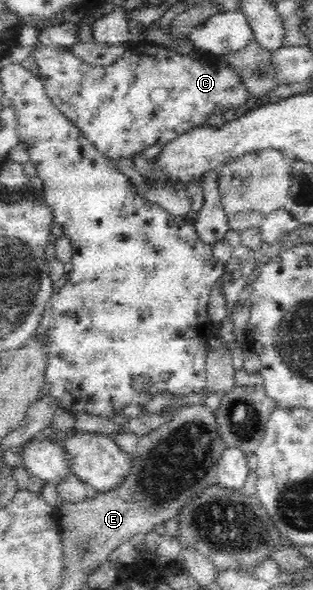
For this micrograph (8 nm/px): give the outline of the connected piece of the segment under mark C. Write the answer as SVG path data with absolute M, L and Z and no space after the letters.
M143 39L129 44L123 55L118 57L114 63L108 64L108 66L94 66L88 64L88 62L85 62L82 58L75 56L70 46L64 46L63 44L36 43L31 48L28 56L34 58L38 63L39 77L46 87L48 96L60 109L60 112L63 112L74 125L80 129L80 132L92 142L96 150L103 153L105 158L112 161L119 161L122 158L134 158L136 155L141 155L143 150L151 146L160 145L162 147L167 142L170 142L170 140L184 134L187 130L206 125L214 114L224 114L227 110L239 111L238 108L240 106L252 106L252 102L255 99L255 97L252 96L251 90L244 84L239 70L231 63L228 63L229 54L212 54L211 52L199 50L199 48L195 48L193 54L182 54L182 52L178 52L176 49L170 49L170 46L162 46L158 42L146 42L146 39Z

